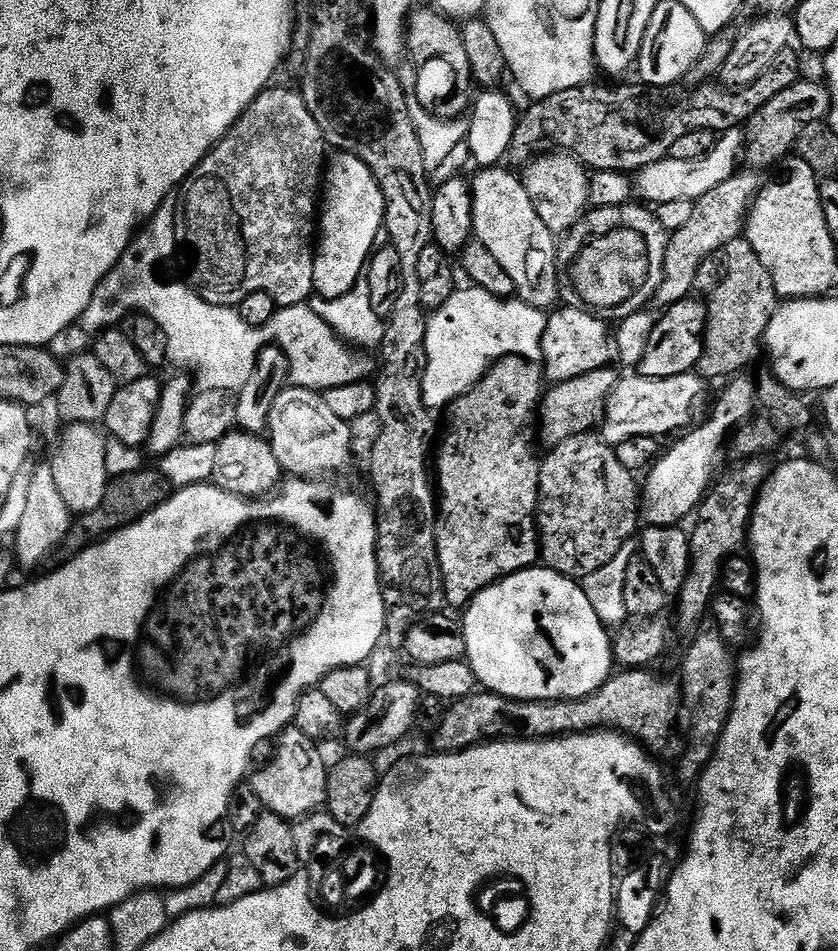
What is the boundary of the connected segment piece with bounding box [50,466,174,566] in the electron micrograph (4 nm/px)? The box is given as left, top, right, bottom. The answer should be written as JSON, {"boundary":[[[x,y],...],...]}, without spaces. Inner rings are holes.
{"boundary":[[[145,466],[139,468],[137,472],[111,477],[106,486],[106,495],[102,498],[98,510],[90,510],[73,519],[72,528],[66,534],[66,538],[51,555],[51,563],[54,562],[53,565],[56,566],[67,564],[80,552],[91,548],[93,544],[99,544],[104,537],[120,531],[121,528],[129,528],[134,522],[138,522],[143,516],[166,503],[174,489],[163,472],[155,467],[152,468]]]}

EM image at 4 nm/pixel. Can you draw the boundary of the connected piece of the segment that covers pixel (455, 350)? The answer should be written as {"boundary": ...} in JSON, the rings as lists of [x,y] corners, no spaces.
{"boundary":[[[473,284],[467,287],[468,288],[458,288],[456,292],[452,294],[450,298],[446,300],[446,302],[443,303],[443,306],[435,309],[425,321],[425,324],[427,326],[426,354],[428,371],[425,372],[423,380],[423,404],[433,412],[438,412],[439,409],[440,411],[442,409],[445,409],[453,401],[457,400],[458,397],[460,397],[462,394],[469,392],[470,389],[472,389],[473,386],[475,386],[477,382],[482,379],[485,373],[489,371],[493,364],[495,364],[497,360],[500,360],[504,356],[524,357],[528,361],[534,361],[536,363],[539,363],[543,359],[543,356],[541,354],[541,344],[542,338],[545,336],[546,326],[548,325],[548,316],[543,309],[534,308],[519,298],[501,298],[499,296],[494,296],[490,294],[489,291],[482,290],[480,287]]]}

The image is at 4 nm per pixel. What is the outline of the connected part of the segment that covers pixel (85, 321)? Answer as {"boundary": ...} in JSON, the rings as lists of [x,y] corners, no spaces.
{"boundary":[[[169,198],[163,200],[161,204],[158,206],[158,210],[155,214],[152,215],[151,218],[133,235],[132,242],[129,244],[128,249],[122,254],[122,258],[118,261],[118,263],[112,267],[112,271],[108,273],[106,279],[104,279],[94,290],[94,298],[90,298],[90,306],[86,306],[86,310],[82,315],[80,315],[80,319],[78,321],[79,327],[84,327],[86,331],[92,332],[91,334],[99,334],[113,326],[119,325],[120,321],[124,319],[125,316],[131,316],[133,314],[139,314],[141,316],[149,316],[150,318],[154,318],[154,322],[158,322],[158,326],[162,326],[162,334],[166,334],[166,342],[168,343],[168,359],[174,365],[177,364],[177,369],[183,370],[185,373],[191,374],[194,377],[194,384],[199,391],[205,392],[206,390],[222,390],[223,392],[229,394],[239,393],[239,390],[242,386],[246,386],[246,382],[250,382],[250,375],[256,372],[257,366],[257,358],[258,354],[262,349],[274,346],[282,349],[283,353],[286,354],[288,369],[289,369],[289,383],[296,388],[304,388],[310,389],[312,391],[323,392],[323,398],[326,402],[327,406],[329,406],[330,410],[333,411],[334,414],[338,415],[338,418],[342,418],[343,420],[349,422],[356,422],[356,419],[368,414],[371,415],[375,411],[376,406],[376,393],[373,385],[369,382],[360,382],[363,379],[368,379],[371,375],[372,377],[375,375],[377,371],[378,364],[377,361],[366,352],[359,352],[355,349],[352,349],[349,345],[346,345],[339,336],[337,336],[336,332],[329,326],[324,319],[318,316],[317,312],[314,311],[311,305],[307,303],[296,304],[294,307],[290,308],[281,308],[277,309],[277,312],[266,324],[266,326],[262,328],[254,328],[250,326],[247,322],[243,321],[240,316],[239,311],[235,307],[223,308],[222,306],[218,306],[217,304],[211,304],[210,302],[206,302],[201,296],[196,293],[195,288],[189,286],[187,283],[179,284],[176,280],[171,280],[168,277],[168,263],[172,260],[172,255],[175,252],[178,252],[178,241],[176,238],[176,213],[178,211],[178,204],[175,199]]]}

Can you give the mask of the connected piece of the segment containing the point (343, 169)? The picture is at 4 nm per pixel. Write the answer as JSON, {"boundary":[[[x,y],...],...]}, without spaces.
{"boundary":[[[336,152],[333,157],[327,161],[322,181],[322,211],[318,216],[312,283],[315,295],[326,300],[342,298],[362,279],[384,227],[384,195],[376,176],[354,154]]]}

